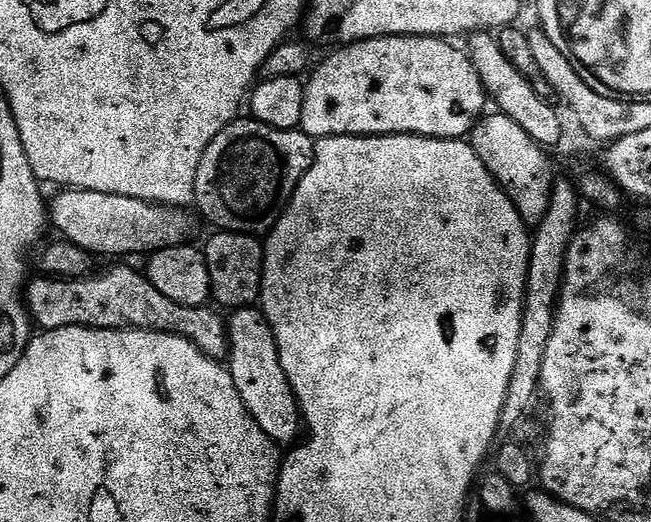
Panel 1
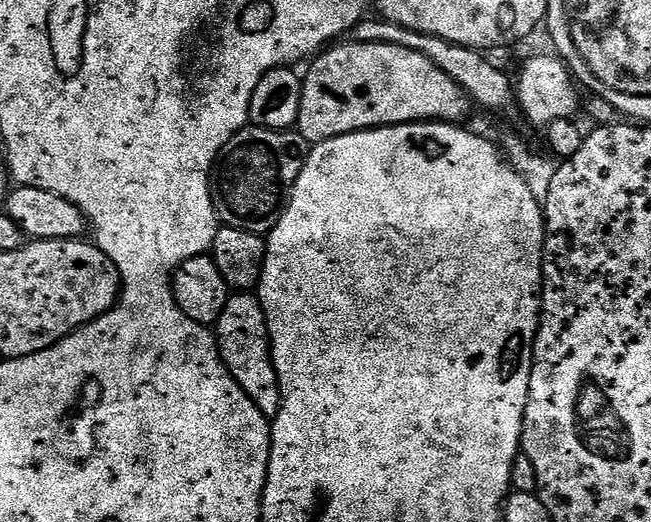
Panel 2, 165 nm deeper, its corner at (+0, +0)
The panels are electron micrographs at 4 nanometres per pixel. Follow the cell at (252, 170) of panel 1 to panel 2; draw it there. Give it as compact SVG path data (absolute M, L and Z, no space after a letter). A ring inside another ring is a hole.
M249 126L236 132L212 170L212 201L221 225L261 234L271 232L282 218L309 151L308 141L296 130L275 132Z

